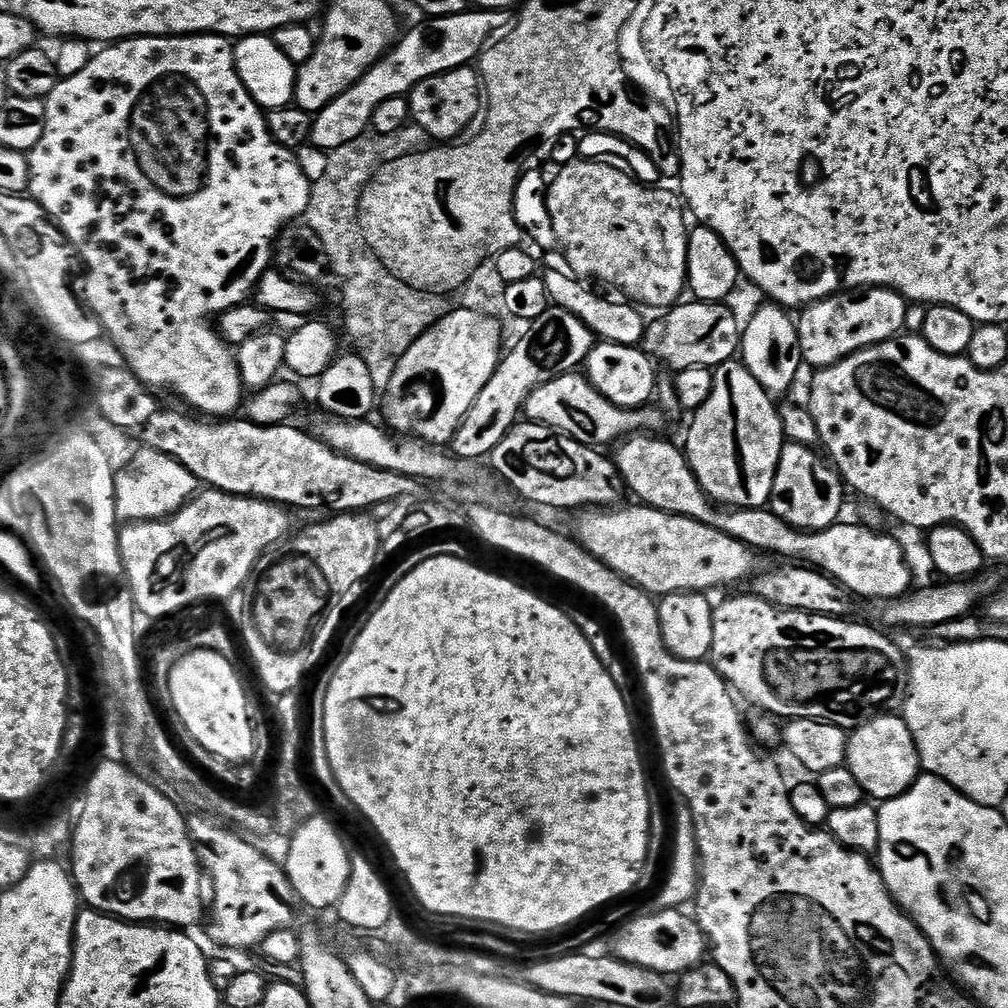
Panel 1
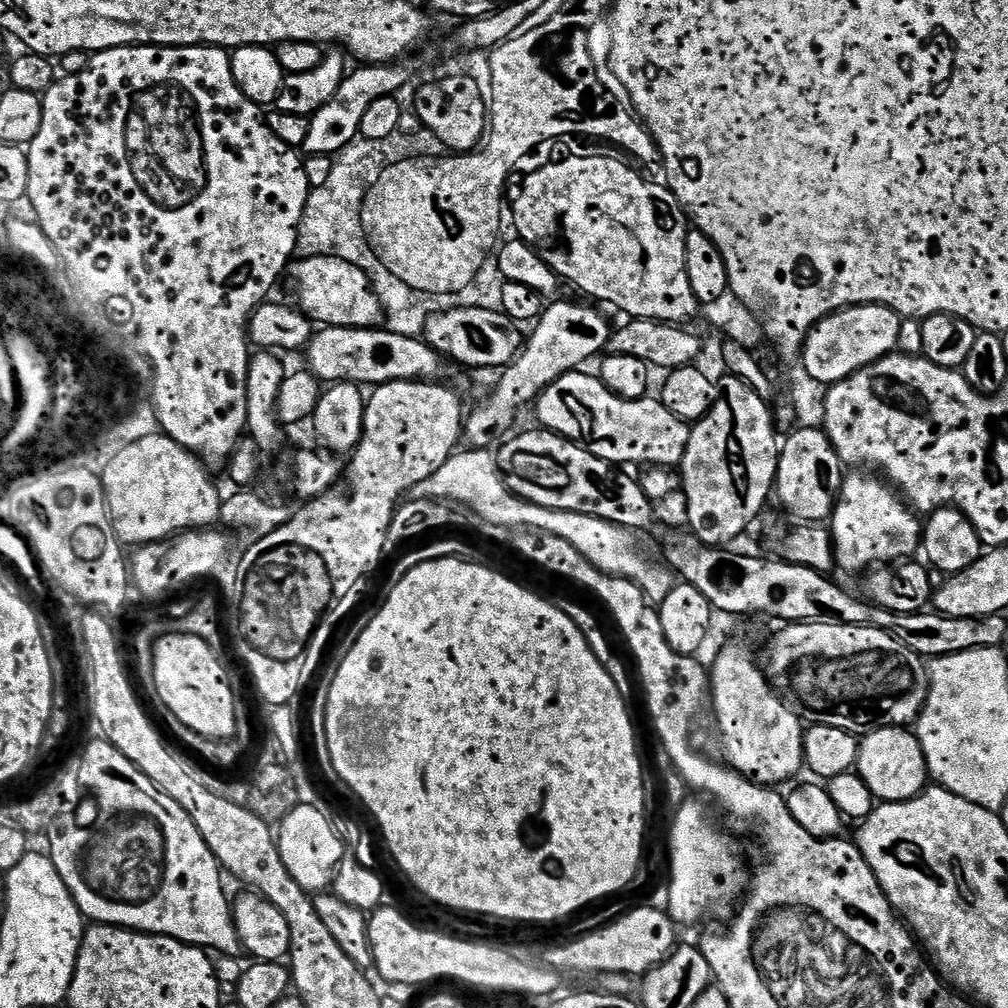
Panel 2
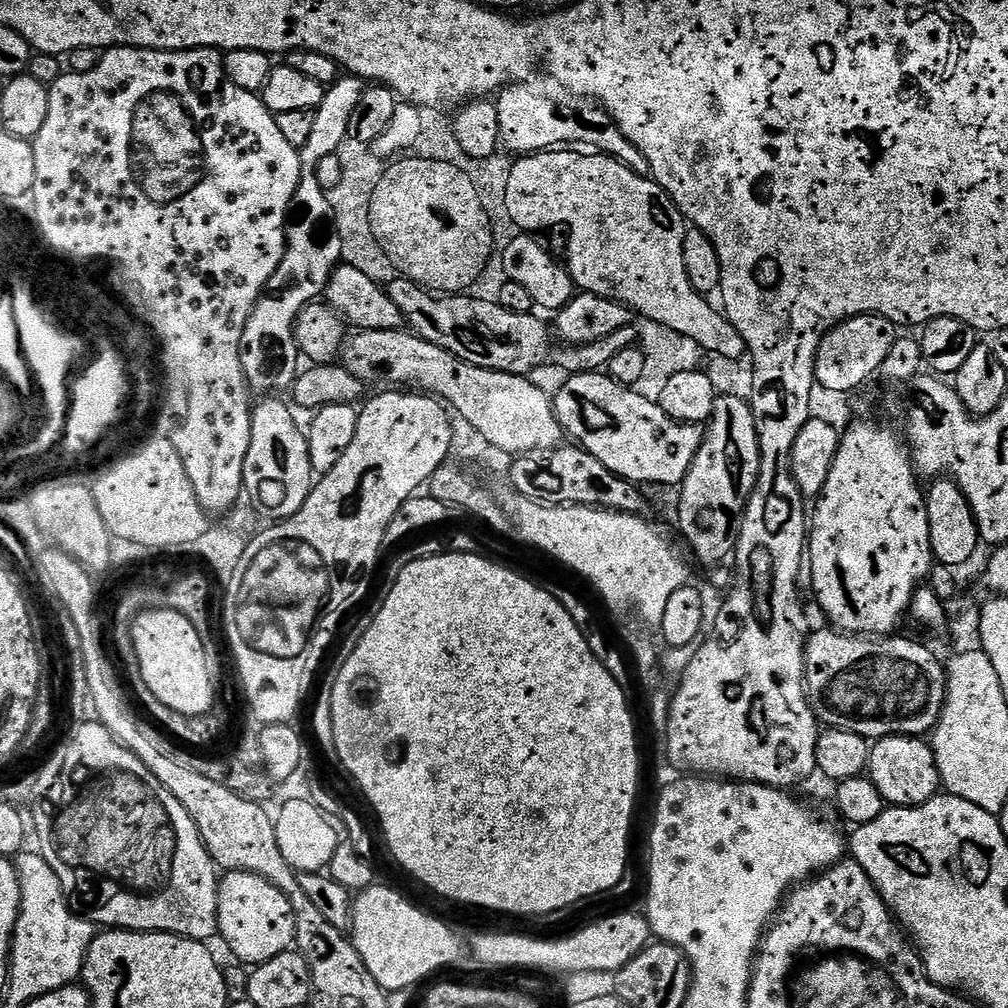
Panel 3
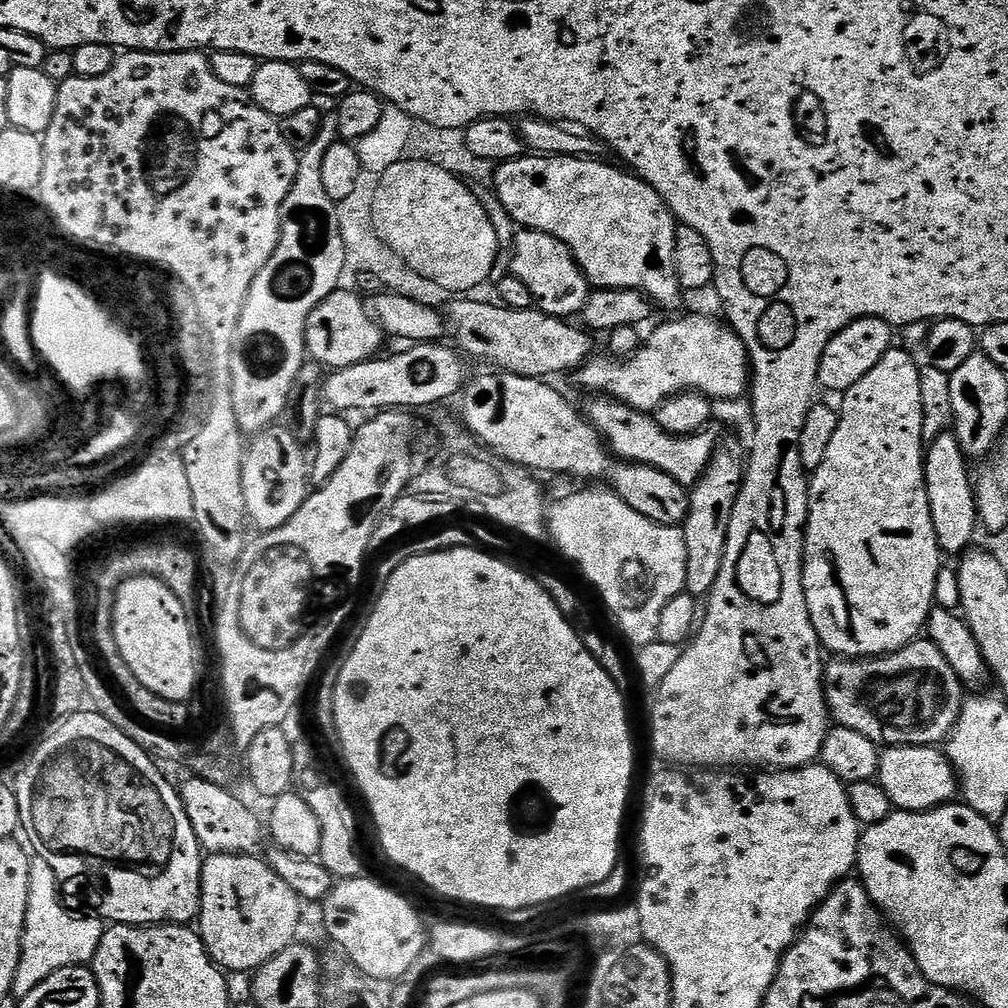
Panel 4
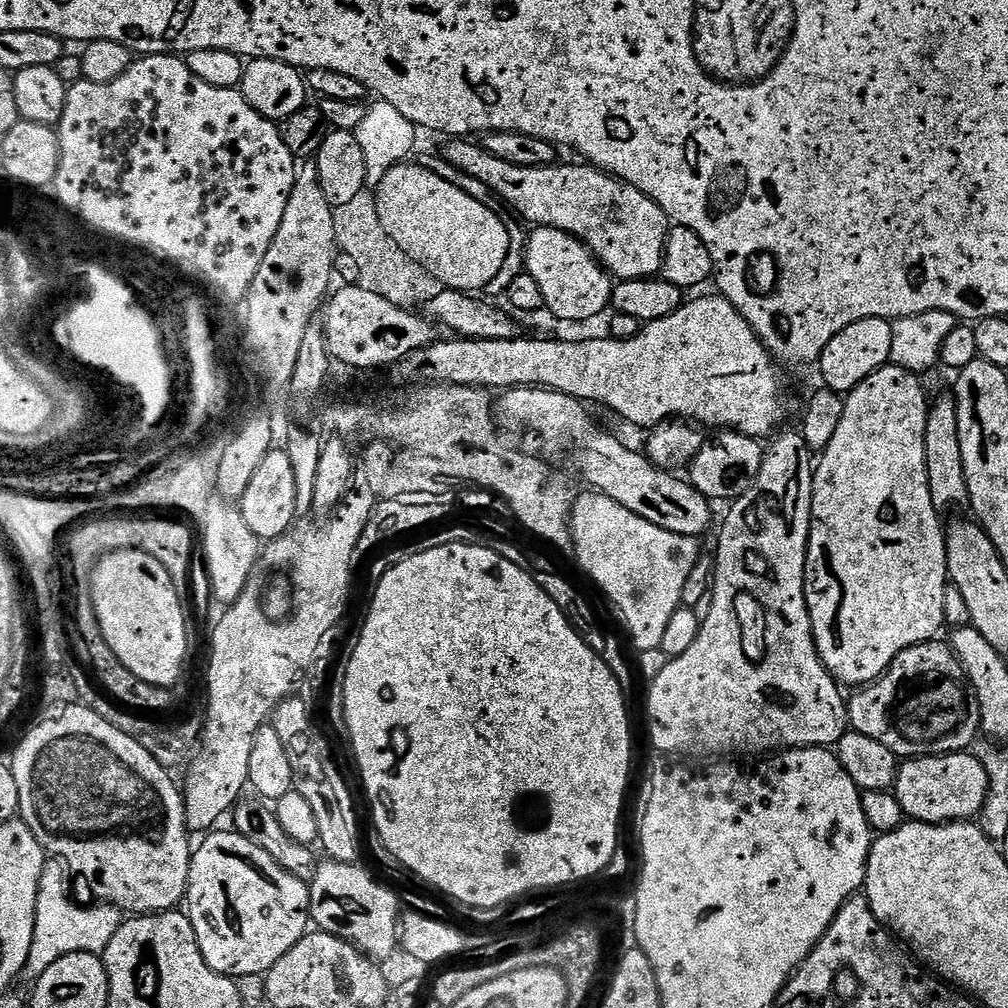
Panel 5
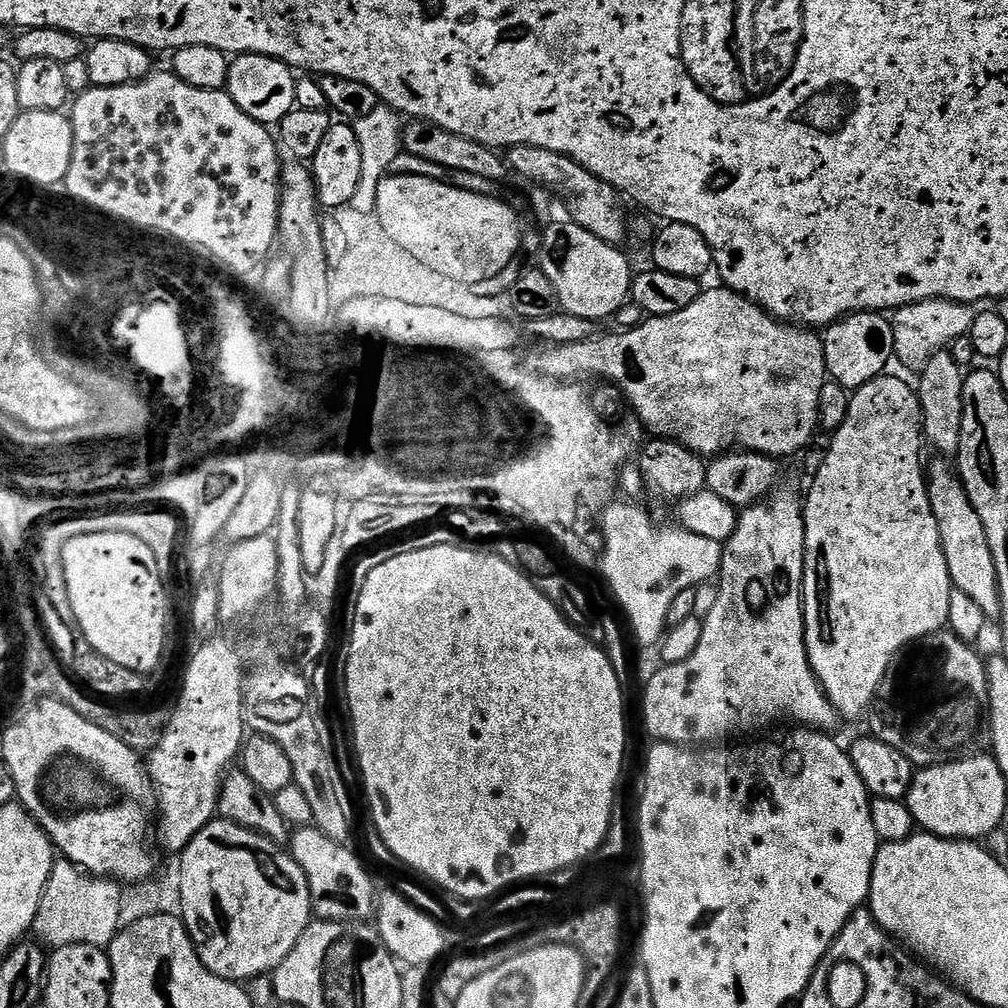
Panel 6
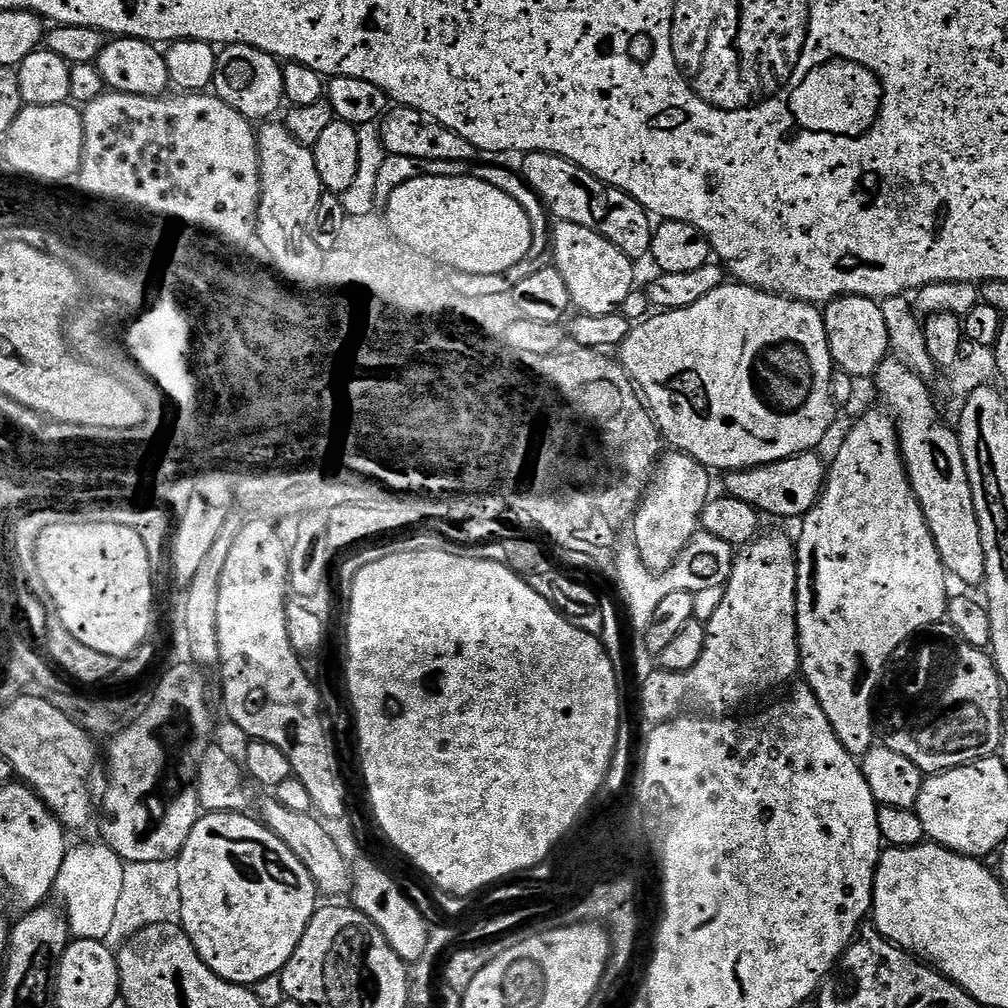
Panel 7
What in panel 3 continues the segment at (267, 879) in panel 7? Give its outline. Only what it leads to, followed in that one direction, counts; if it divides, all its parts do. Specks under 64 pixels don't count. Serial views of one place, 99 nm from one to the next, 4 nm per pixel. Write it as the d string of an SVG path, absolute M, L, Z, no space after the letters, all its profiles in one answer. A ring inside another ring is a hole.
M228 872L221 875L216 890L216 926L219 939L224 939L224 944L237 956L235 958L241 965L255 966L265 964L270 958L289 951L296 939L296 919L288 896L282 894L266 878L255 876L249 872Z

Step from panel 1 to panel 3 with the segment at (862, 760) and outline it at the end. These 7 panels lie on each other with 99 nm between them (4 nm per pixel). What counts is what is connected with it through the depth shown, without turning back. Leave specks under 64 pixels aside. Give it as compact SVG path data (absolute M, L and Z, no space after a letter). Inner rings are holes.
M882 736L871 745L867 775L878 786L882 798L892 806L915 808L941 791L942 785L932 745L919 736Z

